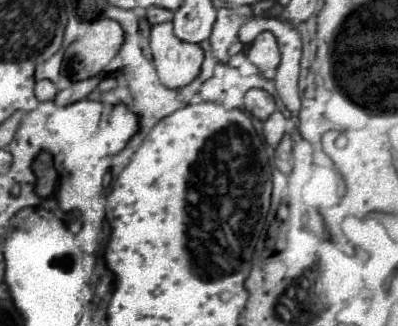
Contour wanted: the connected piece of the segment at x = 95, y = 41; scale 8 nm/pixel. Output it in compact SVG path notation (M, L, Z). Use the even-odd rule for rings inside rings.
M107 17L93 21L87 33L65 51L63 63L67 75L73 81L81 81L103 73L103 69L119 53L123 41L125 33L117 21Z

